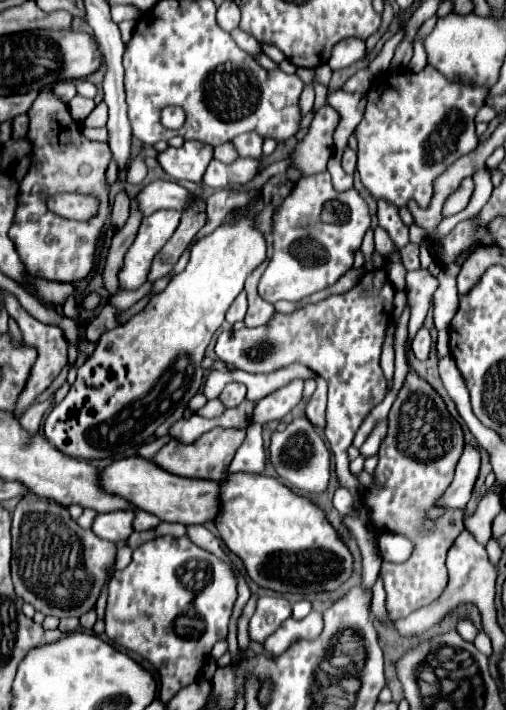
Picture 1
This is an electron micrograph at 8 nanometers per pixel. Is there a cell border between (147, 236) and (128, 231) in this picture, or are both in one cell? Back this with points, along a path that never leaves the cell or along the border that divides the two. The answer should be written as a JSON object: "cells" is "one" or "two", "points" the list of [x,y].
{"cells":"two","points":[[119,289],[118,274],[123,266],[126,252],[128,252],[136,239],[136,234],[143,217]]}

